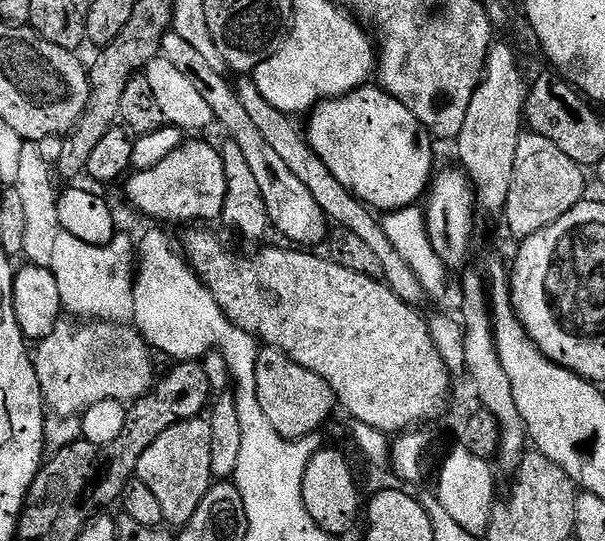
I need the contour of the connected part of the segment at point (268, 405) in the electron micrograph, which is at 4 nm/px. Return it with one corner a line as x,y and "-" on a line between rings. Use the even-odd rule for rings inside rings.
263,347
256,358
256,395
264,416
272,422
273,429
288,440
304,438
322,428
321,424
336,412
336,401
332,386
320,378
320,374
312,374
312,370
304,370
288,354
278,348

